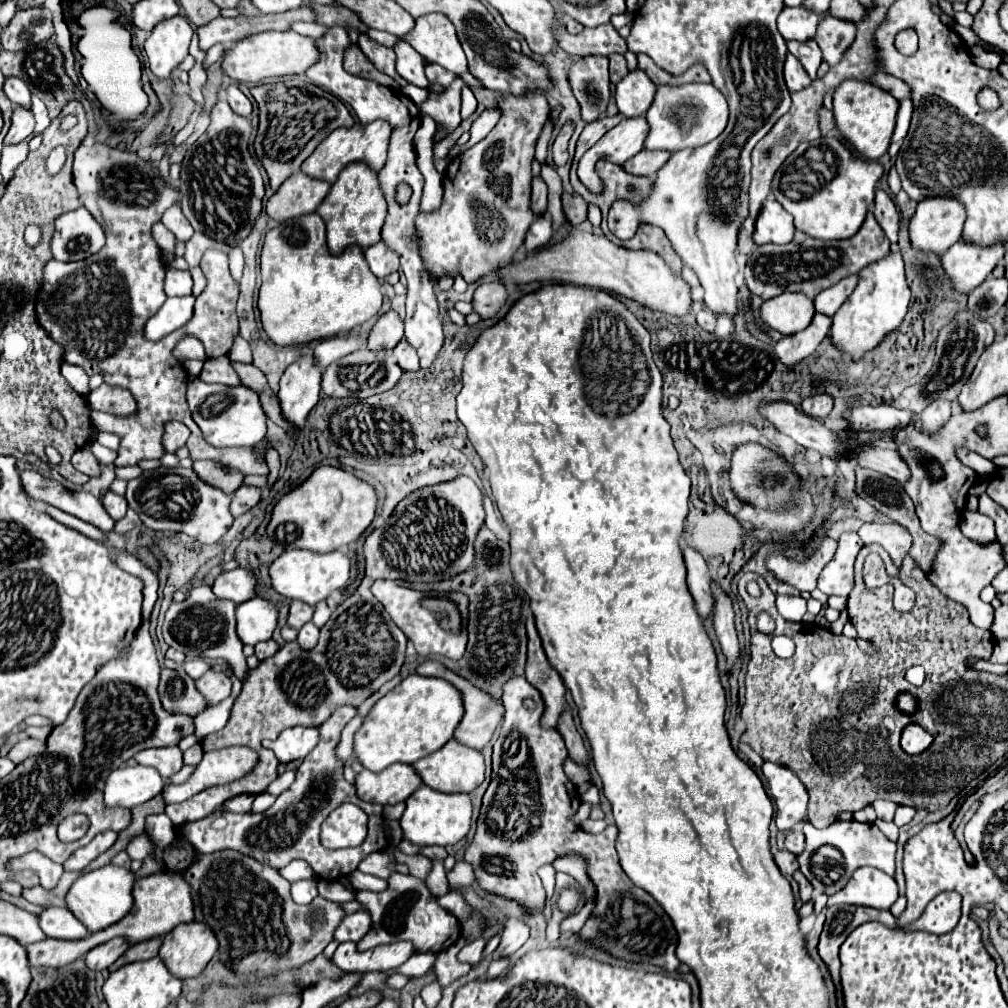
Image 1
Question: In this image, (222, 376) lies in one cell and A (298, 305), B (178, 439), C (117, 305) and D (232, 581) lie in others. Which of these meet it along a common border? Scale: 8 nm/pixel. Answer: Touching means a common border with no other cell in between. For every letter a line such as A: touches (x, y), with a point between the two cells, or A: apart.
A: apart
B: apart
C: touches (217, 356)
D: apart

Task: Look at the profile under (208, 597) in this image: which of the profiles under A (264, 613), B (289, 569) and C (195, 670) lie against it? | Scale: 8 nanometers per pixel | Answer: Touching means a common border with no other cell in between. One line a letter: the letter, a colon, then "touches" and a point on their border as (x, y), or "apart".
A: touches (235, 626)
B: apart
C: touches (195, 656)

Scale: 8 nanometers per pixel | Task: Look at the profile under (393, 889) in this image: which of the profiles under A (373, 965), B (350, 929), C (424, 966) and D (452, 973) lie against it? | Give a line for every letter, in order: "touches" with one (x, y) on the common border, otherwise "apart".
A: touches (385, 944)
B: touches (369, 927)
C: touches (425, 952)
D: touches (446, 948)

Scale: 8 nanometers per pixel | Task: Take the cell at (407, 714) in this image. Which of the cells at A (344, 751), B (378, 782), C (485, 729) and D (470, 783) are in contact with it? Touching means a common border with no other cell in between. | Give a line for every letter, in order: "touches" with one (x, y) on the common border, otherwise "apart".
A: touches (354, 734)
B: touches (388, 766)
C: touches (454, 687)
D: touches (430, 754)

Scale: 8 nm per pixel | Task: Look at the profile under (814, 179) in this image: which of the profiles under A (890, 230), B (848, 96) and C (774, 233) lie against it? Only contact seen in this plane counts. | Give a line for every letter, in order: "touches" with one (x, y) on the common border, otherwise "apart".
A: touches (873, 198)
B: touches (869, 160)
C: touches (785, 210)

